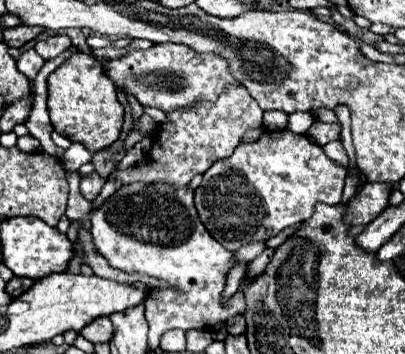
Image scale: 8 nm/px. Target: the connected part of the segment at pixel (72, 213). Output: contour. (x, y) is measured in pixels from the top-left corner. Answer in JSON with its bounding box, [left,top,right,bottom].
[66,174,92,222]

